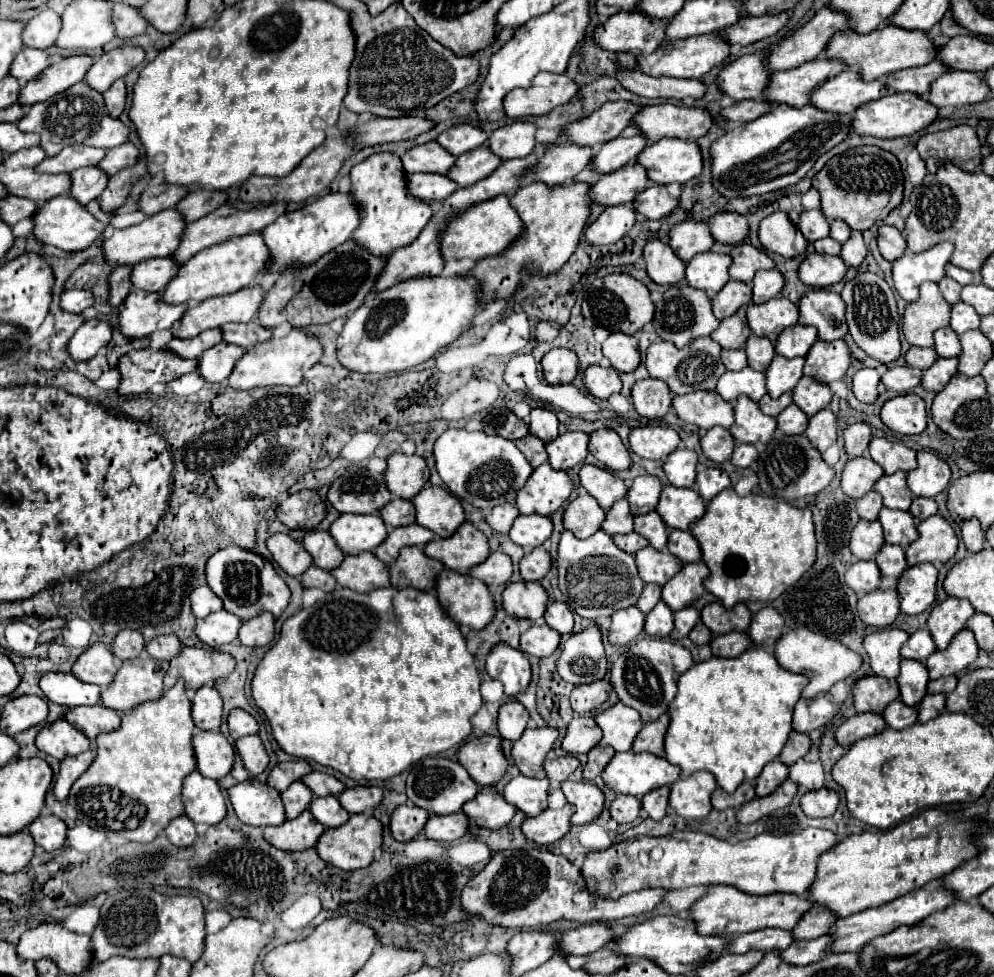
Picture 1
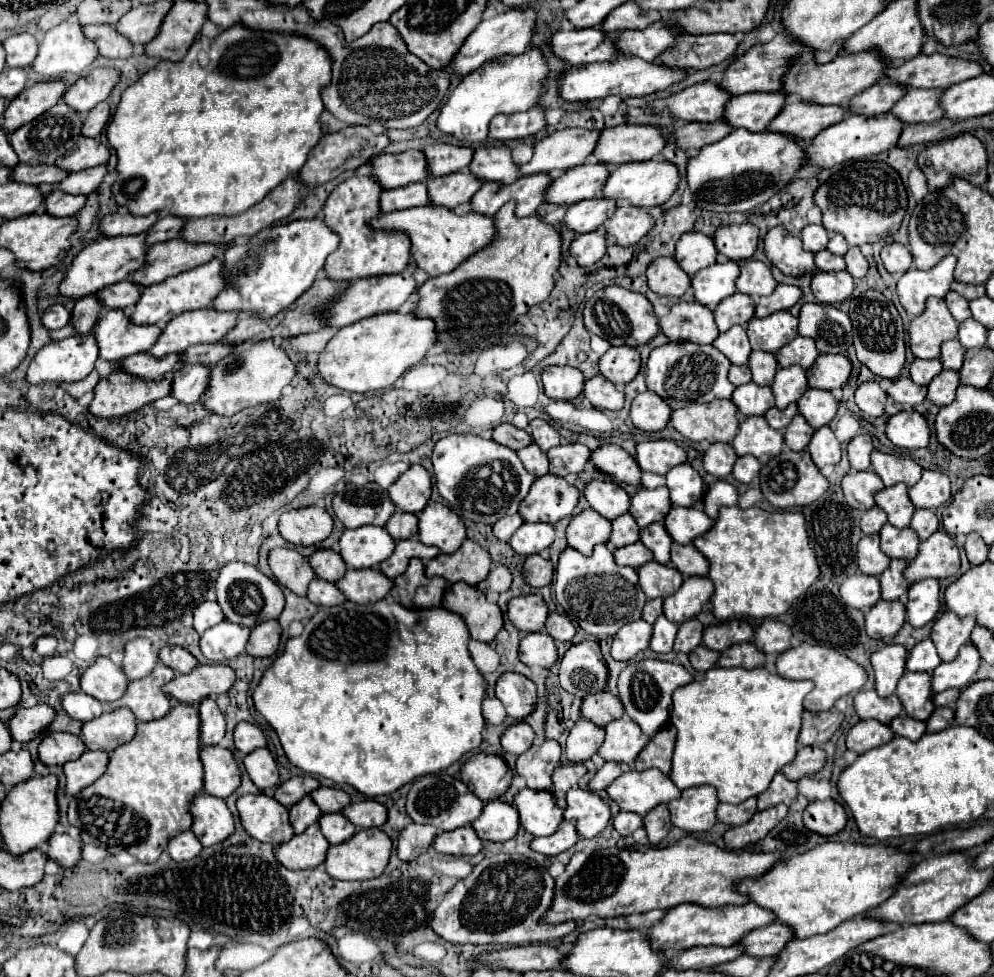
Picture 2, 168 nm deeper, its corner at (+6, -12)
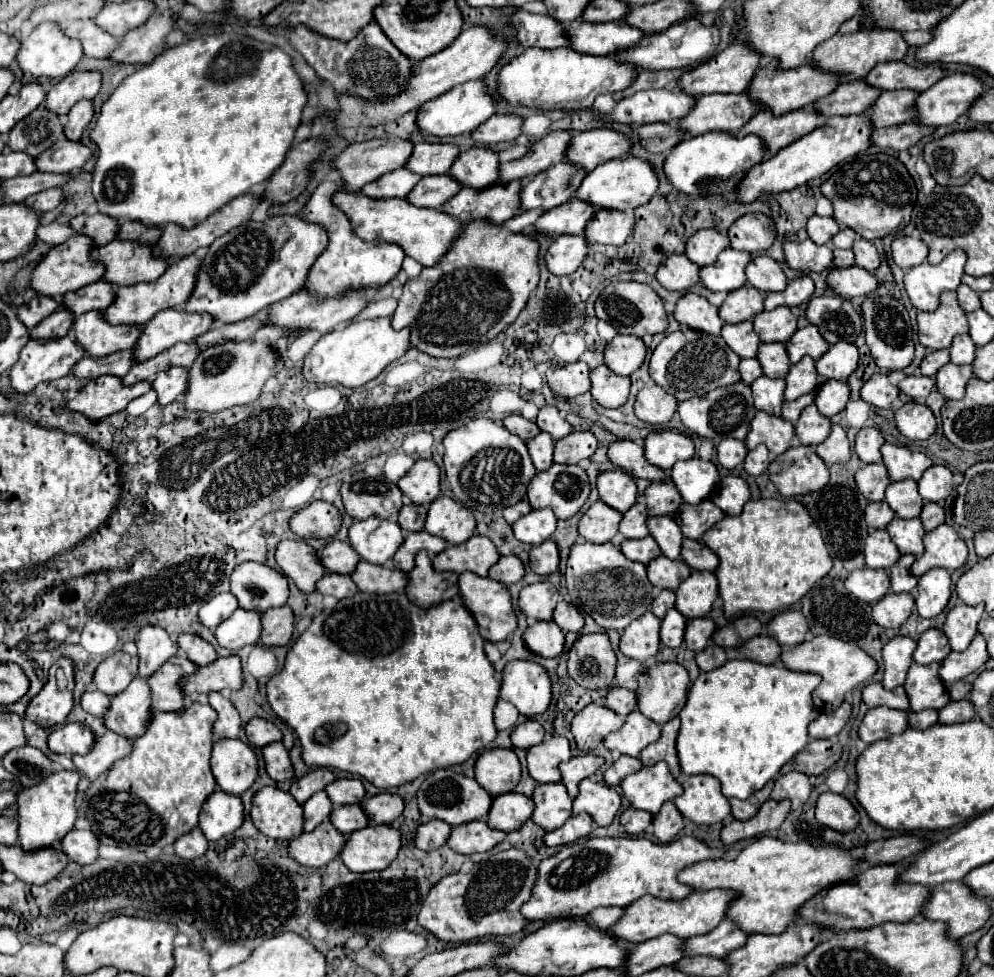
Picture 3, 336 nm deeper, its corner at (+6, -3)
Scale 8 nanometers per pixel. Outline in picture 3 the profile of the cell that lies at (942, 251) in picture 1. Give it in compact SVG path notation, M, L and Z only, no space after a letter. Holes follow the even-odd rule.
M954 249L946 255L940 265L922 263L906 271L904 285L912 305L918 311L934 311L938 307L940 291L956 291L960 285L960 277L964 275L966 253L962 249Z

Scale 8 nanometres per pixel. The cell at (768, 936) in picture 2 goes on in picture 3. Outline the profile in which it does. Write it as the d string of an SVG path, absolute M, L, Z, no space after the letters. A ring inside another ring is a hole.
M724 919L714 931L706 935L696 935L686 939L686 949L690 949L690 955L712 955L712 957L724 957L730 951L736 951L738 947L746 945L746 939L752 933L742 931L732 919Z

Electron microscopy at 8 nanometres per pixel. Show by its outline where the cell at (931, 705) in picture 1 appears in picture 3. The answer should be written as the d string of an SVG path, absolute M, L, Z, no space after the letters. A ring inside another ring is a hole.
M962 699L962 701L950 701L946 707L938 711L938 723L960 723L960 721L970 721L976 719L972 703Z

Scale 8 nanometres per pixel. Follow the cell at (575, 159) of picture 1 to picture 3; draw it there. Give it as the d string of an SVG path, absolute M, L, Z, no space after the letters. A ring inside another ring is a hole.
M522 181L496 183L482 191L474 187L464 187L458 195L446 201L444 211L464 223L470 223L474 219L506 223L516 215L516 211L520 211L520 191Z

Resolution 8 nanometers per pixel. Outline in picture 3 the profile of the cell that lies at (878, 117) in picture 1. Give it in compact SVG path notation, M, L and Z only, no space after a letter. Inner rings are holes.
M868 113L826 119L826 123L822 127L818 127L812 133L800 137L790 147L784 147L782 151L768 157L758 167L754 167L754 171L750 175L746 175L746 179L742 181L740 201L750 203L760 193L790 191L790 189L794 189L794 187L798 187L802 183L808 183L814 177L824 175L826 171L830 171L836 163L844 161L846 157L852 157L852 155L856 155L860 151L866 151L868 147L872 147L872 133L874 133L874 127L870 123Z

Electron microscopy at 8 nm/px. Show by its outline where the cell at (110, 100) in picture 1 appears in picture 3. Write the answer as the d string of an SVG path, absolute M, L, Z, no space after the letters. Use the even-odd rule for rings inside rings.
M78 101L70 113L68 113L68 121L66 121L66 137L70 141L78 141L84 133L84 129L90 125L94 117L94 109L92 109L92 101Z

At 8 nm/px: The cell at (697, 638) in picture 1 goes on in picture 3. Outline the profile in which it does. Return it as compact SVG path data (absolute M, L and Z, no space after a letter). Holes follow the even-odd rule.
M710 643L704 651L696 653L696 663L702 671L712 671L716 667L720 667L722 663L726 663L726 651L714 643Z

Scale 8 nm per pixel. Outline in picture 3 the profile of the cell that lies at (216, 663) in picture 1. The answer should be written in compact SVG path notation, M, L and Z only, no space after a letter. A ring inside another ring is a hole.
M238 655L220 657L206 667L198 667L192 675L186 675L182 681L184 693L192 697L194 693L210 691L238 691L242 687L242 667Z

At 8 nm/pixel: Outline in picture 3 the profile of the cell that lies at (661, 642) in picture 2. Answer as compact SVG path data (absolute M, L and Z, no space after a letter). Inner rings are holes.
M670 609L666 613L666 617L662 619L662 627L660 627L662 645L680 647L682 639L684 639L684 625L686 625L684 615L680 615L676 609Z

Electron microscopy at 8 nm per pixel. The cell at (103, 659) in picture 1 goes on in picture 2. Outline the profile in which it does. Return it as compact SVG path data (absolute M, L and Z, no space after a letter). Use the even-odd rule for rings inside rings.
M100 656L82 674L80 686L82 686L82 692L94 696L100 702L116 702L126 692L128 682L130 680L122 672L122 666L114 664L110 658Z

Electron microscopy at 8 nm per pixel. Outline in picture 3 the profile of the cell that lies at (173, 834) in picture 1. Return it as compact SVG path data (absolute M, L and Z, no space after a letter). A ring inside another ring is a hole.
M198 827L174 841L174 851L182 859L196 859L202 853L206 853L206 849L208 849L208 839Z

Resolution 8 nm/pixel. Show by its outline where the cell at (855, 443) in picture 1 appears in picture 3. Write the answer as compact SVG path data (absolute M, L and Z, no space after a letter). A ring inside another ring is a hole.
M866 427L866 429L858 431L856 441L854 441L854 451L862 463L874 463L874 461L878 463L878 461L882 461L882 455L880 455L882 443L884 443L884 439L882 439L880 431L874 427Z

